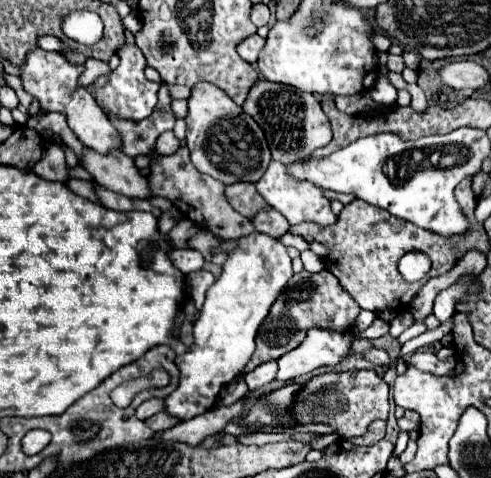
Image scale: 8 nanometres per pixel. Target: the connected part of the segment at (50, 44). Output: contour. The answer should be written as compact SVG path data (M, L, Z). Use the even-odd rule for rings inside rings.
M39 36L39 48L43 50L61 50L63 48L63 42L55 36Z

